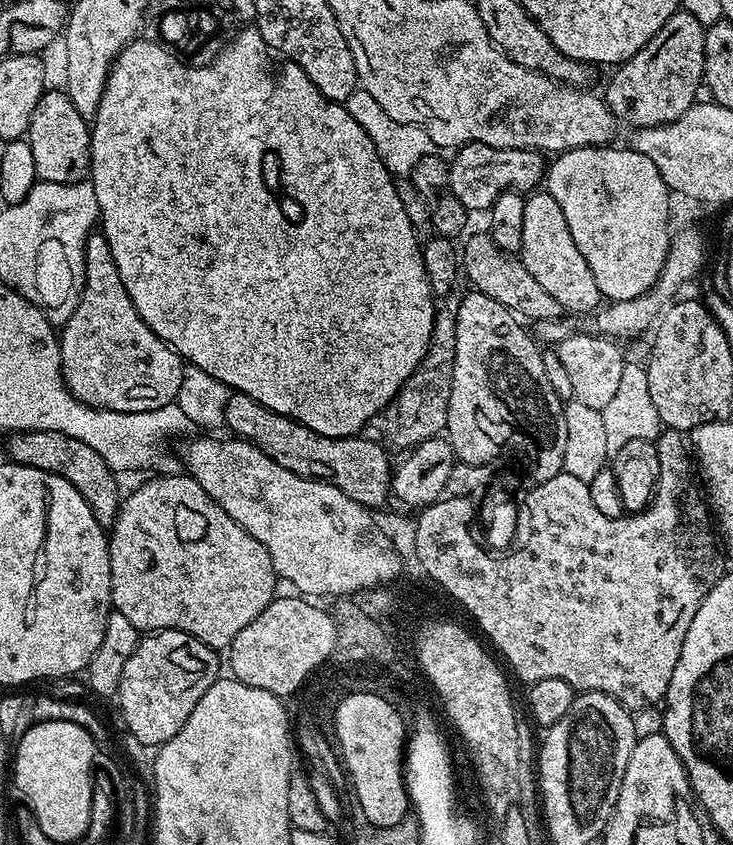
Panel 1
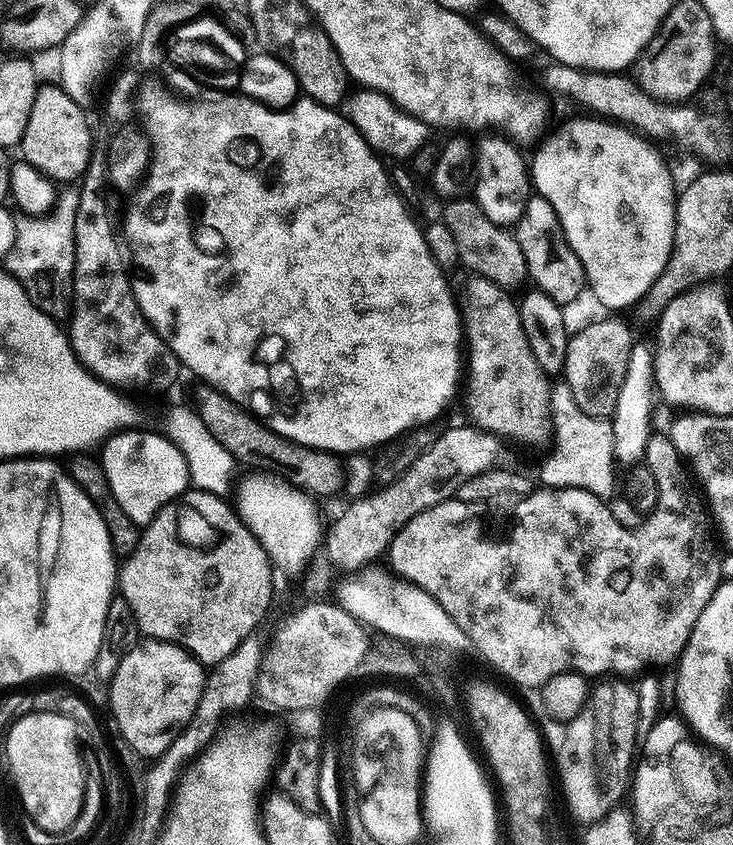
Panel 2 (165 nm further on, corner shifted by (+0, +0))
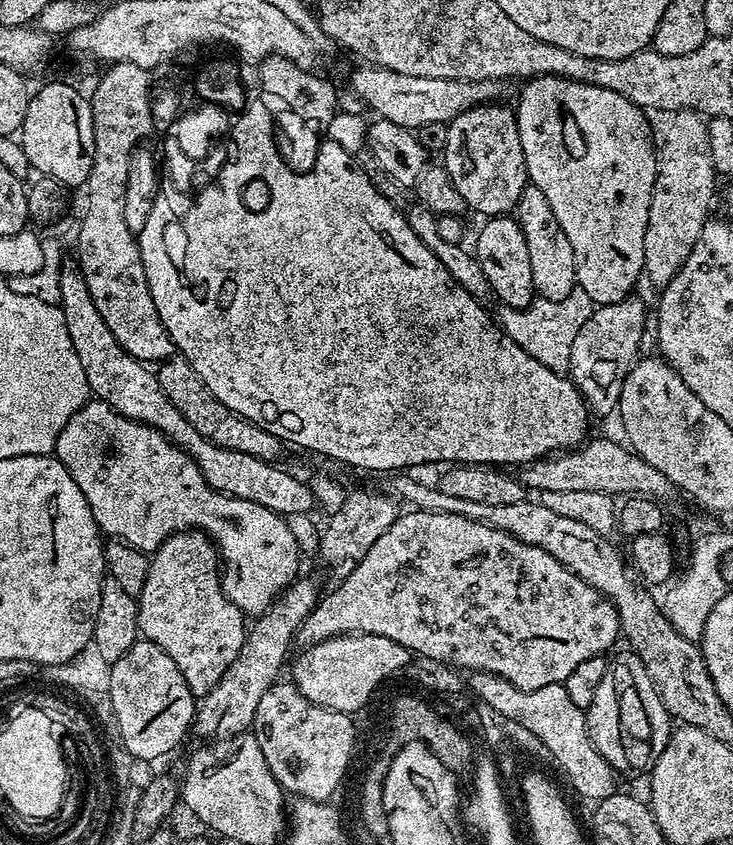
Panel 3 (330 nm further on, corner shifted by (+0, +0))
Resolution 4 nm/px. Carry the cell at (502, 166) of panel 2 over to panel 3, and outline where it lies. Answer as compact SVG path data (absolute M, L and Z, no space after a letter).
M504 102L479 104L458 114L458 118L449 120L447 125L442 163L454 182L454 190L462 194L469 209L481 212L481 217L511 213L522 198L522 190L530 184L515 111Z

